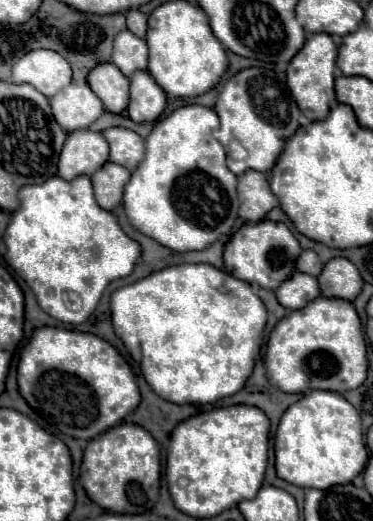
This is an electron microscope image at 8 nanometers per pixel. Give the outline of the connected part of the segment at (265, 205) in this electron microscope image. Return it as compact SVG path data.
M245 171L239 177L237 185L239 193L239 217L243 221L255 223L261 221L273 207L277 207L277 199L269 189L269 175L259 171Z

